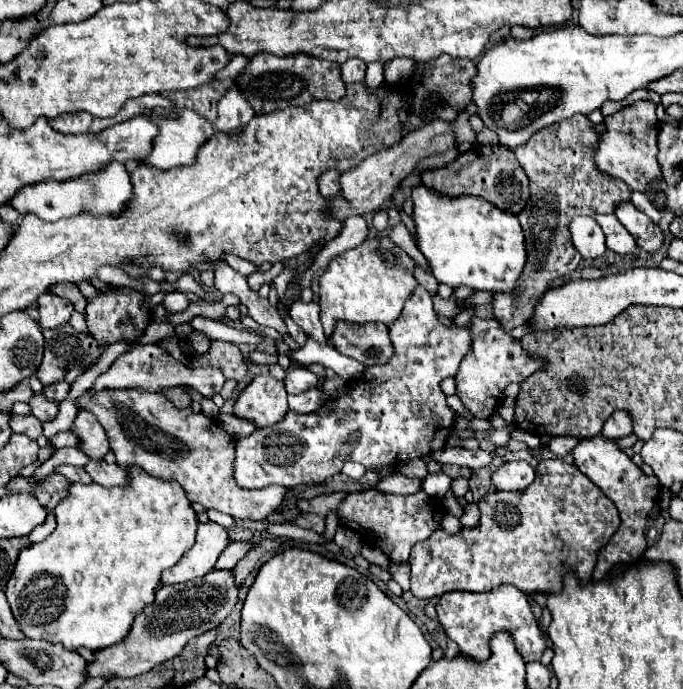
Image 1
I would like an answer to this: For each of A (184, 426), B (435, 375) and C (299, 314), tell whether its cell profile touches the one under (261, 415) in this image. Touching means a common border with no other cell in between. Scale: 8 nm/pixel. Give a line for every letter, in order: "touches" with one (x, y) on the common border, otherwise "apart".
A: apart
B: touches (274, 423)
C: apart

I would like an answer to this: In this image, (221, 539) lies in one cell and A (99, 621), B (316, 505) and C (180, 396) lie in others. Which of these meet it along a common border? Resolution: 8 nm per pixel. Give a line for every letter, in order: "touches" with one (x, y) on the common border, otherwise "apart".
A: touches (182, 554)
B: apart
C: apart

